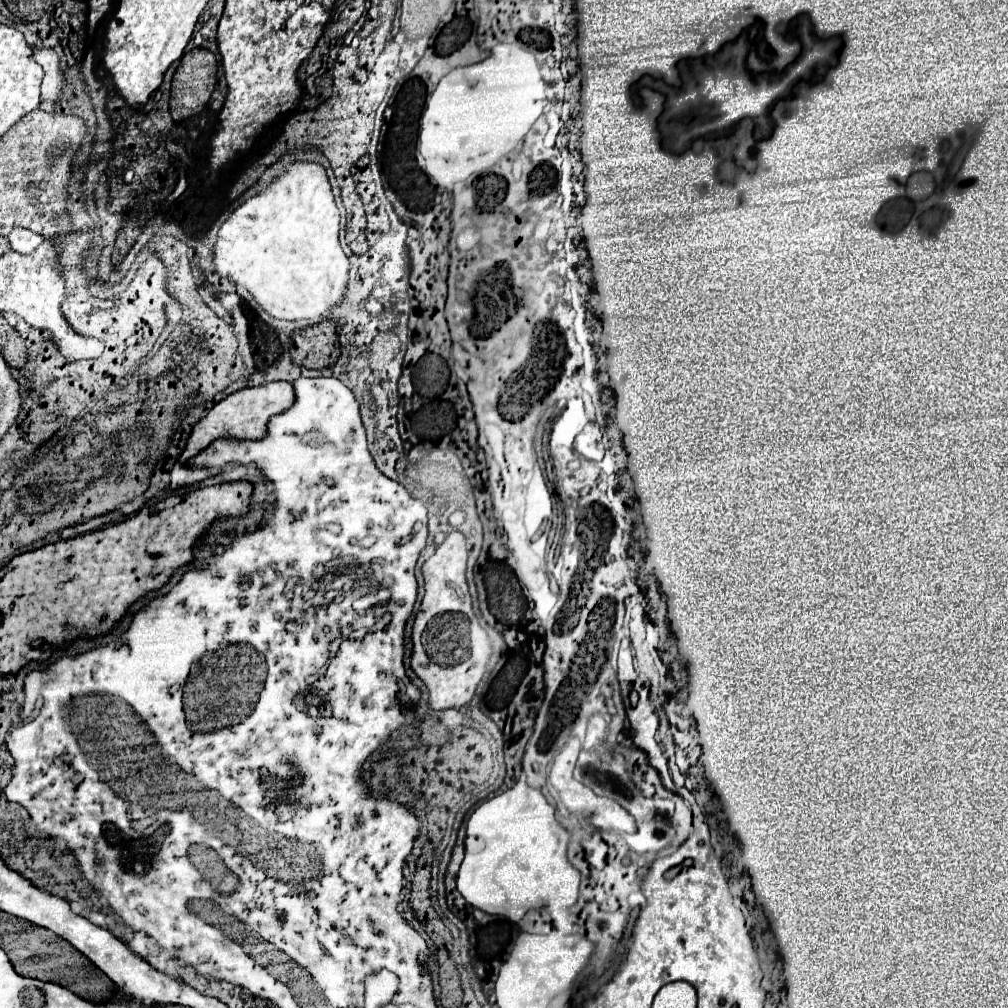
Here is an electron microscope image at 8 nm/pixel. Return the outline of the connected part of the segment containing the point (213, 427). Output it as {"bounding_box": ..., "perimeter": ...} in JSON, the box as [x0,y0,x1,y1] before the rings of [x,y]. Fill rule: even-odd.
{"bounding_box":[180,382,294,464],"perimeter":[[[268,382],[268,384],[252,386],[252,388],[248,386],[248,388],[242,388],[234,394],[230,394],[228,398],[218,402],[208,412],[208,416],[202,418],[194,426],[190,440],[186,444],[186,450],[180,456],[180,462],[186,464],[186,460],[196,456],[200,450],[204,450],[210,444],[210,440],[216,440],[222,436],[224,438],[236,438],[236,440],[260,440],[260,438],[264,438],[268,418],[284,412],[286,408],[292,406],[292,402],[294,402],[294,390],[292,390],[292,384],[288,384],[288,382]]]}

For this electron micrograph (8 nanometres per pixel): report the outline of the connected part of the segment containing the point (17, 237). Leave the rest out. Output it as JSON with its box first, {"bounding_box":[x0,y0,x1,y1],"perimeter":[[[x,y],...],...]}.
{"bounding_box":[6,228,44,254],"perimeter":[[[14,228],[14,232],[10,232],[6,238],[8,238],[12,250],[16,250],[20,254],[34,252],[42,244],[42,240],[44,240],[36,232],[30,232],[30,230],[24,230],[24,228]]]}

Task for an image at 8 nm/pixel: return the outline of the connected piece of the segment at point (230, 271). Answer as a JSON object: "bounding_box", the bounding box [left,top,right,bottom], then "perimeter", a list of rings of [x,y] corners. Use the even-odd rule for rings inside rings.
{"bounding_box":[214,162,348,322],"perimeter":[[[294,162],[290,166],[290,170],[286,174],[282,174],[272,186],[268,186],[260,196],[252,198],[252,200],[246,200],[240,208],[236,208],[232,212],[232,216],[224,222],[224,226],[220,228],[218,232],[218,238],[216,238],[216,244],[214,244],[214,262],[216,262],[216,268],[218,268],[218,274],[220,276],[228,276],[234,284],[246,288],[262,306],[264,310],[274,316],[274,318],[280,318],[280,320],[310,320],[310,322],[316,322],[320,320],[332,306],[340,304],[342,298],[344,298],[344,290],[346,290],[346,284],[348,284],[348,258],[346,254],[342,252],[342,246],[338,242],[338,230],[340,230],[340,212],[334,204],[334,196],[332,196],[332,190],[330,190],[330,182],[328,182],[328,176],[326,176],[326,170],[320,166],[320,164],[310,164],[310,162]]]}

